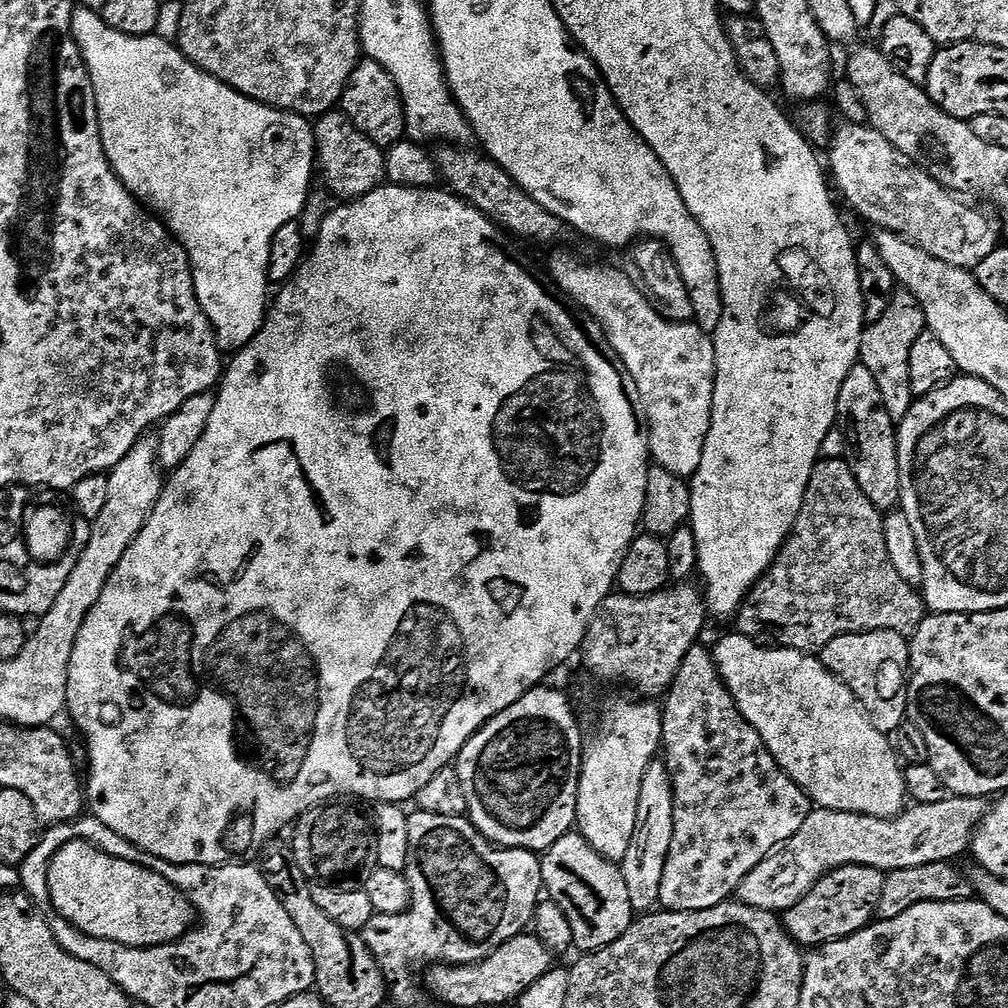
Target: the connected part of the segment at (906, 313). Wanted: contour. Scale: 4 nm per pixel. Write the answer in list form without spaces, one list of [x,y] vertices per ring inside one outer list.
[[[900,290],[893,295],[882,318],[871,321],[862,334],[859,363],[864,364],[870,374],[874,374],[874,379],[878,381],[878,391],[882,393],[882,406],[886,414],[890,414],[890,418],[897,422],[906,418],[914,399],[910,386],[910,350],[918,334],[925,330],[922,306],[918,306],[910,293]]]

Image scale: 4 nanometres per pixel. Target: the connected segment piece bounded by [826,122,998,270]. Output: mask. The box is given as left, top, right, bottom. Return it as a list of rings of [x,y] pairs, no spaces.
[[[841,123],[827,149],[826,164],[835,187],[864,220],[877,229],[893,232],[926,250],[938,262],[975,270],[995,248],[998,224],[984,212],[963,204],[957,193],[943,188],[868,124]]]

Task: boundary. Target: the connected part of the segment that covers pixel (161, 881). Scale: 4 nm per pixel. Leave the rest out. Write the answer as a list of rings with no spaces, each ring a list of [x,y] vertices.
[[[72,838],[64,844],[56,853],[52,856],[52,861],[48,864],[48,896],[52,899],[54,907],[60,911],[61,921],[67,922],[71,927],[78,929],[82,934],[87,936],[93,936],[94,938],[102,938],[103,940],[109,940],[115,944],[125,944],[131,948],[153,948],[156,945],[172,944],[178,939],[183,939],[185,933],[187,933],[195,923],[196,915],[195,909],[189,902],[185,893],[178,891],[169,880],[158,874],[154,874],[151,868],[146,868],[141,864],[134,863],[132,861],[126,861],[121,856],[113,854],[111,851],[103,852],[100,848],[95,848],[92,844],[87,844],[87,839],[84,838]]]

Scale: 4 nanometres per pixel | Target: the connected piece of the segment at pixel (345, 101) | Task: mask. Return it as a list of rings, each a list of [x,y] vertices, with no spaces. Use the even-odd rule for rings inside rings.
[[[364,58],[350,74],[348,85],[344,88],[344,93],[338,105],[339,111],[347,116],[370,142],[374,142],[379,148],[393,148],[399,140],[406,136],[406,114],[402,106],[402,98],[398,94],[398,86],[394,86],[394,78],[378,62]]]

